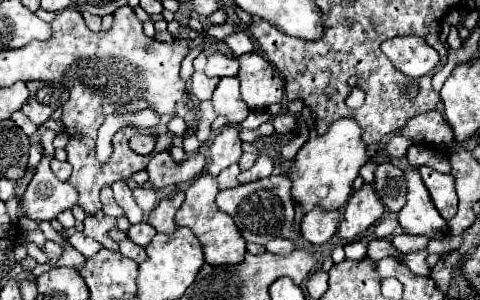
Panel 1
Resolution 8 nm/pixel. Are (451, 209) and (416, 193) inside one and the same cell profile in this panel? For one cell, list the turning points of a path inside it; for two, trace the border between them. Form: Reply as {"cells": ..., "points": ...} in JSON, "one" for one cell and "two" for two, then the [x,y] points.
{"cells":"two","points":[[418,169],[424,186],[429,191],[431,201],[435,204],[436,210],[441,214],[441,217],[446,220]]}

